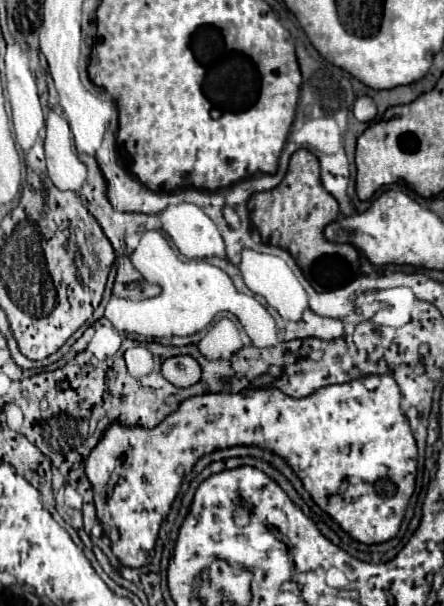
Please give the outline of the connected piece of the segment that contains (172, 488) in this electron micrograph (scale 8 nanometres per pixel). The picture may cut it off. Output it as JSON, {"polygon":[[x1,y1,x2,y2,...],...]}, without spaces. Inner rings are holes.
{"polygon":[[383,375,377,377,377,381,379,385,375,389,367,389,363,379,341,385,327,385,303,399,293,399,279,389,247,389,237,395,207,393,183,401,179,409,155,429,123,427,113,423,85,463,87,479,95,491,95,501,99,505,99,521,105,529,105,535,111,539,113,555,125,567,139,569,149,565,153,559,153,547,159,535,159,527,165,521,185,477,177,473,177,469,193,469,199,457,235,445,261,447,279,455,303,481,303,487,313,497,313,501,327,515,331,515,339,523,339,527,353,539,365,545,385,543,393,539,399,531,407,503,415,489,417,445,407,417,399,407,401,393,395,379,391,375],[115,467,121,467,119,485,103,501,101,487]]}

